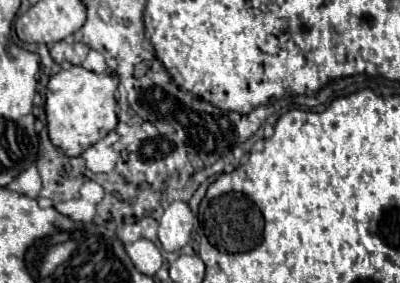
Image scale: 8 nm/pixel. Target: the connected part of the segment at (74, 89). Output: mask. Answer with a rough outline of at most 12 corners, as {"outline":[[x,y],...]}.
{"outline":[[51,76],[51,142],[81,156],[117,126],[117,76]]}

